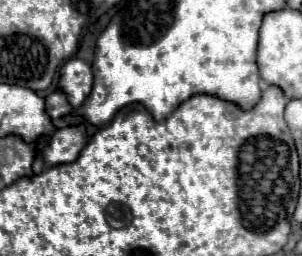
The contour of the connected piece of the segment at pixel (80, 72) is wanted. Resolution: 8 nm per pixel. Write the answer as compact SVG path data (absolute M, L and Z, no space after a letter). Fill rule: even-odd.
M70 59L60 69L58 89L66 95L68 103L76 109L92 91L92 69L82 59Z

